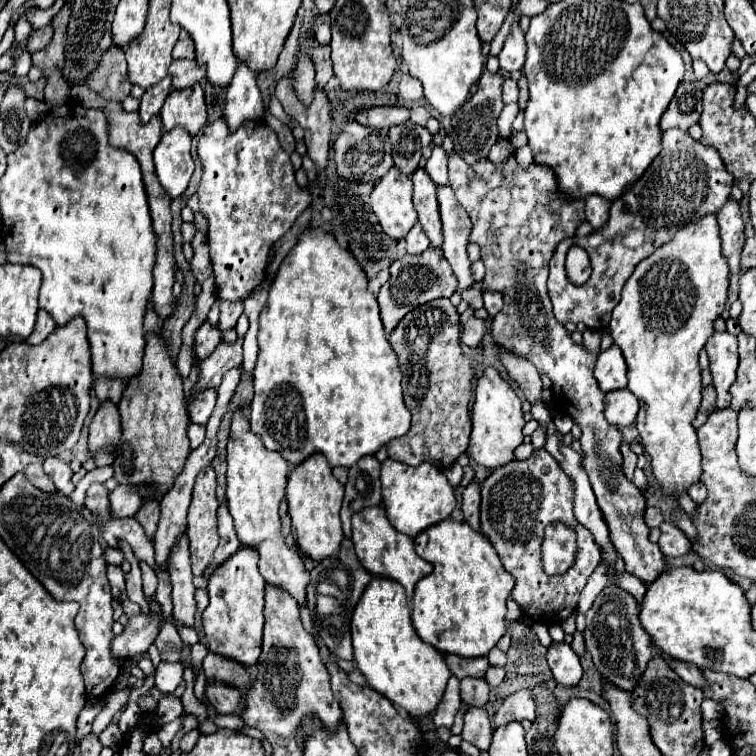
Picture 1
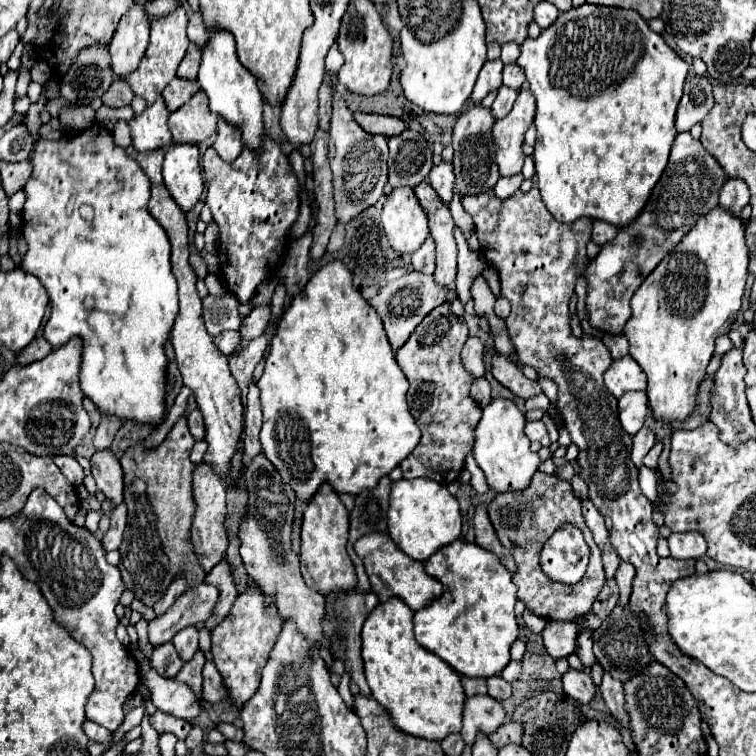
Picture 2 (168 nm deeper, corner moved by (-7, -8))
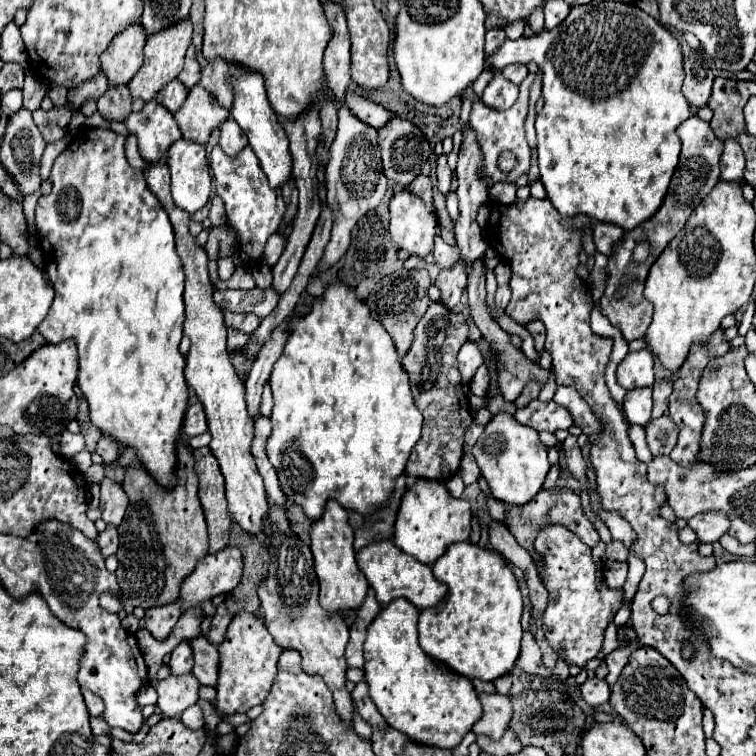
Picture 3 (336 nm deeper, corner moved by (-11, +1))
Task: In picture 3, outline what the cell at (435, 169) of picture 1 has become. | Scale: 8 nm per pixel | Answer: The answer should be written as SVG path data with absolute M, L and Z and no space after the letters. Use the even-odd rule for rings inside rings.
M440 155L438 157L438 167L436 167L436 181L438 181L438 189L442 193L450 191L450 183L452 183L452 169L448 167L448 157Z

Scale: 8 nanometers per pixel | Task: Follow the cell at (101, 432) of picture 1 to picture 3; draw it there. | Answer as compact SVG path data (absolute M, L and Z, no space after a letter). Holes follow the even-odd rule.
M104 477L100 487L102 487L102 497L100 497L102 519L106 523L120 525L120 521L124 517L124 511L128 507L128 495L124 493L122 483L116 483L116 481Z

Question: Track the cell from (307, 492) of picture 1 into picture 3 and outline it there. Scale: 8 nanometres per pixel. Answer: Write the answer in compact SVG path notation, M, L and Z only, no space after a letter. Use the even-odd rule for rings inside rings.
M330 499L326 503L322 517L316 519L310 527L310 539L312 539L310 549L314 555L314 569L316 569L318 583L320 583L320 605L328 609L328 613L360 607L366 597L368 581L356 563L354 547L352 547L354 531L348 523L346 509L338 501Z

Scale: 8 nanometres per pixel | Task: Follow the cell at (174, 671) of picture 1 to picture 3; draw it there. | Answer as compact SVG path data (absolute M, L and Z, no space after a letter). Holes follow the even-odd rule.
M192 673L170 675L168 679L156 685L158 691L158 707L166 717L180 717L184 709L198 701L200 683Z

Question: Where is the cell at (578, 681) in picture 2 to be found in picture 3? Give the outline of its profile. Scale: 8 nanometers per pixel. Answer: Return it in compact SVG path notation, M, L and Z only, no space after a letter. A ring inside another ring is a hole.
M594 677L594 679L586 679L586 683L580 685L582 697L590 707L598 707L602 703L606 703L610 699L610 687L606 681Z

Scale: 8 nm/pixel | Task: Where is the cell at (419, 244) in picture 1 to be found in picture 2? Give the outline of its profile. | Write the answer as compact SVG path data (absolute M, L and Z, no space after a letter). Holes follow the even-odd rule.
M428 236L426 242L420 246L420 250L416 250L412 254L412 266L418 272L424 274L434 274L434 266L436 266L436 252L434 252L434 240Z

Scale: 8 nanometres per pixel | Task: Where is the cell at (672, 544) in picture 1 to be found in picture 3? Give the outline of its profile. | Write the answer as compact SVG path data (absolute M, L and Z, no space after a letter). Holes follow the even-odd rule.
M704 513L692 517L688 521L688 527L696 533L698 543L714 543L726 533L726 519L716 513ZM714 531L720 535L714 535Z

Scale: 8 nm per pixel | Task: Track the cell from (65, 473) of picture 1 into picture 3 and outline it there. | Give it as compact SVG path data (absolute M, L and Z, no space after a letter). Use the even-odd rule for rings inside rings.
M64 431L62 439L60 439L60 455L64 459L72 461L74 455L78 455L80 451L84 451L84 437L82 437L82 433L74 435L70 431Z

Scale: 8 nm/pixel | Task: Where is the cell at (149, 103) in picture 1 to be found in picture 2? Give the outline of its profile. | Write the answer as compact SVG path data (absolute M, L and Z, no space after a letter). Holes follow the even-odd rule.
M158 98L152 106L148 106L140 116L128 120L132 132L132 144L138 152L168 148L172 144L172 136L168 130L168 110L162 98Z

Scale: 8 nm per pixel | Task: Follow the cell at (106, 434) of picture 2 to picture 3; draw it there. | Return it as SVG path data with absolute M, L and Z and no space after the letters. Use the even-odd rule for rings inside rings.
M102 435L98 441L98 447L96 447L96 453L104 461L116 461L118 459L118 443L110 435Z

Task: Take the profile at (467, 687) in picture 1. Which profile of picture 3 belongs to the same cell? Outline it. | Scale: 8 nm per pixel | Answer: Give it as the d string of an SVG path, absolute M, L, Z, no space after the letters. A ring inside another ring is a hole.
M480 693L478 695L480 703L482 703L482 717L480 721L474 723L472 727L472 733L476 735L488 735L492 739L500 739L502 733L506 731L508 727L508 721L512 717L512 703L506 695L500 695L500 693Z

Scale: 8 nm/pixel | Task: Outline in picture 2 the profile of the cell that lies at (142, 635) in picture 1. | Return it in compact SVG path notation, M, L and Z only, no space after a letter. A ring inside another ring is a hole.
M198 584L188 588L170 608L166 614L154 618L148 624L148 636L150 636L150 644L152 646L160 646L166 644L174 638L174 634L178 634L182 628L194 626L196 622L204 622L208 620L208 616L212 614L212 608L218 600L220 590L212 584Z

